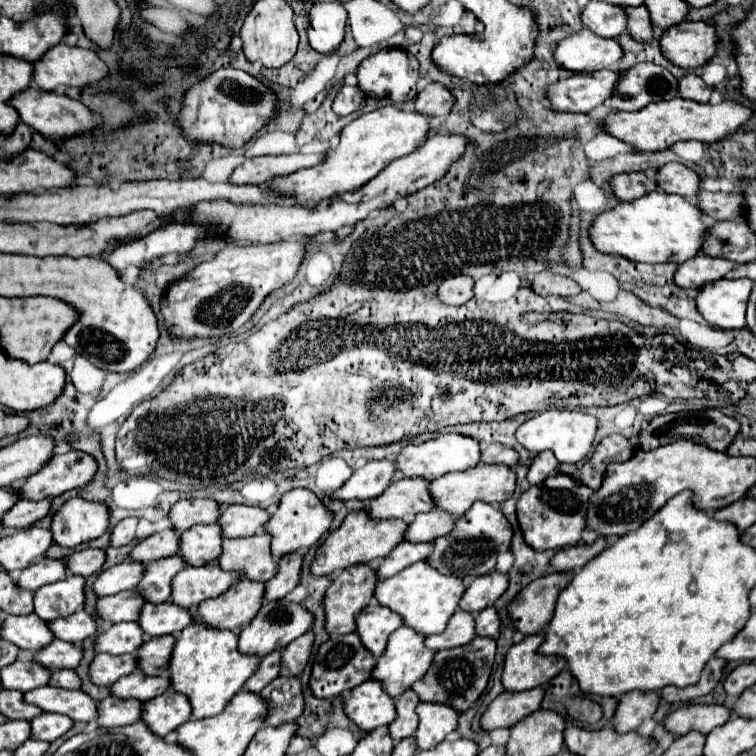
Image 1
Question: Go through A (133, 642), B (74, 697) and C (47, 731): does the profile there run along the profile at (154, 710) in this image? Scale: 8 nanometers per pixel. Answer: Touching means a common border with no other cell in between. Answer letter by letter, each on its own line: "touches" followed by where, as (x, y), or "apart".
A: apart
B: apart
C: apart

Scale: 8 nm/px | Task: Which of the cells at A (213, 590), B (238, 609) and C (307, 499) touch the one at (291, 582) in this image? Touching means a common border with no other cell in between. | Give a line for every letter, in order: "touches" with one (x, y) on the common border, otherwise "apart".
A: apart
B: touches (264, 590)
C: touches (290, 552)

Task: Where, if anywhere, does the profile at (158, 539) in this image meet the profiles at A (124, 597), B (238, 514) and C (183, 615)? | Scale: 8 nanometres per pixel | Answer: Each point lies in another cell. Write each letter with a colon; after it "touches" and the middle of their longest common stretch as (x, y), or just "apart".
A: apart
B: apart
C: apart

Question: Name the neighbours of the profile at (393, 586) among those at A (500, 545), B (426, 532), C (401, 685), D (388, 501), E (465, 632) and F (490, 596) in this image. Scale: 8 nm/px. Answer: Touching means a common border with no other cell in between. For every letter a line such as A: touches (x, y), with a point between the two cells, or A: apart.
A: touches (442, 572)
B: apart
C: touches (415, 630)
D: apart
E: touches (445, 626)
F: touches (461, 598)

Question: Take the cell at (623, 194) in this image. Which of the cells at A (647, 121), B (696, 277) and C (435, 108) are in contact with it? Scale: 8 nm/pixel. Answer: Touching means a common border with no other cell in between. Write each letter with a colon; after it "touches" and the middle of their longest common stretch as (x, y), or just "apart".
A: apart
B: apart
C: apart

